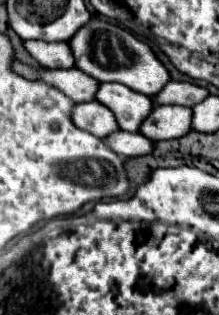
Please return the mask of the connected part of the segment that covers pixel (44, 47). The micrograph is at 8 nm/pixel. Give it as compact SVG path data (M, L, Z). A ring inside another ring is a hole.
M28 40L28 42L22 42L22 46L44 68L72 68L74 66L74 56L66 42Z

